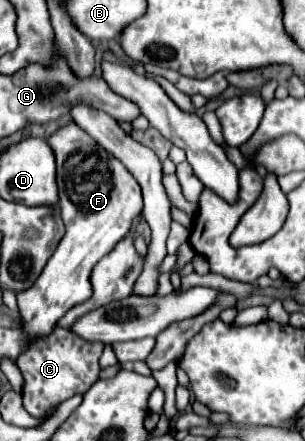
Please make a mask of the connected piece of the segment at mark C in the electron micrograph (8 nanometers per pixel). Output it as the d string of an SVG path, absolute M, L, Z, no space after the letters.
M54 327L52 335L32 339L32 343L16 359L16 365L20 367L24 377L24 409L28 409L32 417L44 419L58 403L74 395L84 395L100 379L98 361L102 349L102 343L88 343L62 327Z

